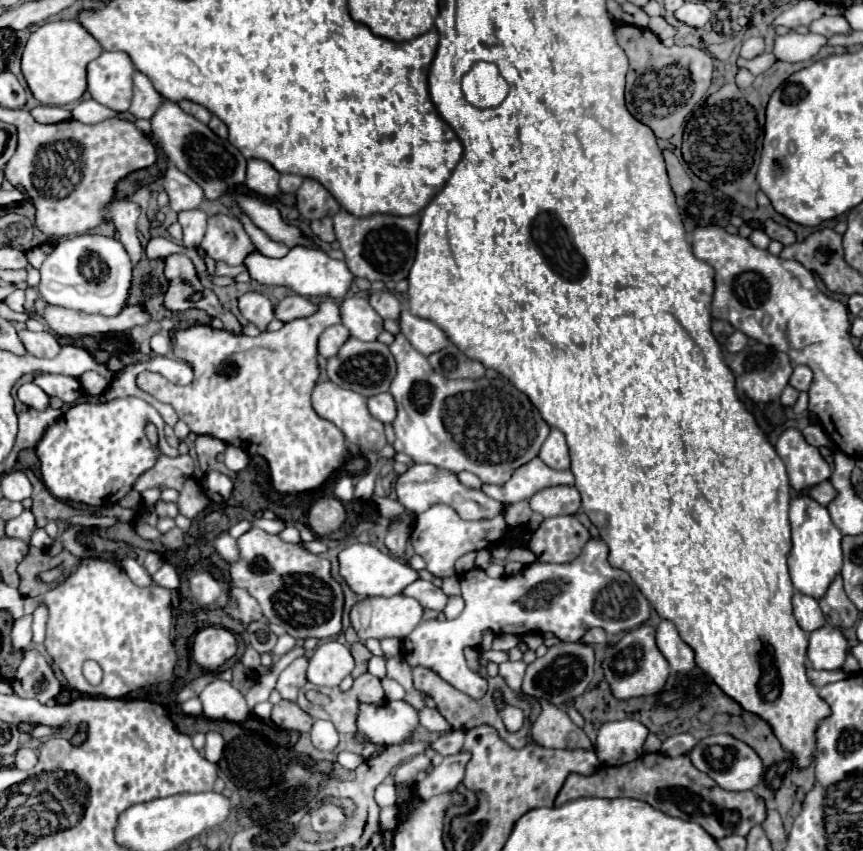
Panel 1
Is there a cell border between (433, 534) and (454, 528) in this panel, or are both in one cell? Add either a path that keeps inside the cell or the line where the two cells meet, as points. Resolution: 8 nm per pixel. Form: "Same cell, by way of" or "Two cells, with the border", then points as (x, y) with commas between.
Same cell, by way of (444, 533)

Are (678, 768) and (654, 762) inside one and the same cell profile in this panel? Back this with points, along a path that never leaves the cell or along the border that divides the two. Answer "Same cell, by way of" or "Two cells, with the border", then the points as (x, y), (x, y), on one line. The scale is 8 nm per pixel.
Same cell, by way of (666, 764)

